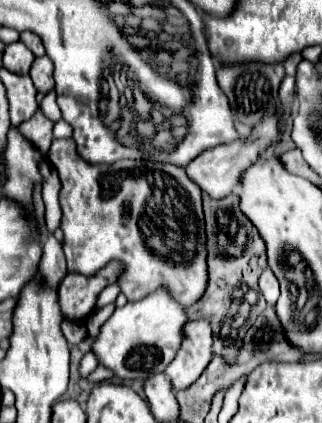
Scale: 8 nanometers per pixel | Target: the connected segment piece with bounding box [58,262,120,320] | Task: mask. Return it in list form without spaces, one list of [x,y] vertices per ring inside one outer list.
[[[112,262],[108,268],[102,268],[96,276],[80,276],[80,274],[66,274],[66,278],[58,286],[58,298],[64,312],[64,318],[70,320],[78,316],[90,316],[94,310],[96,296],[102,288],[116,282],[116,276],[120,274],[120,264]]]

